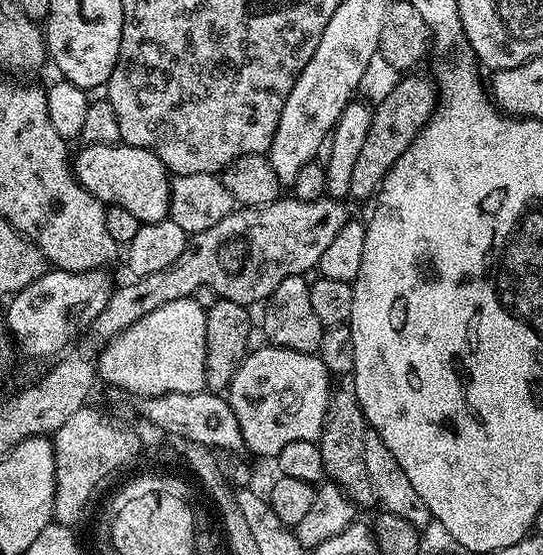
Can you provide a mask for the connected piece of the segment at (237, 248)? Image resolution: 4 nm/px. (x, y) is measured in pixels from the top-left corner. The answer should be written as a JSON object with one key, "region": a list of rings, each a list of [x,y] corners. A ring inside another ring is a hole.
{"region":[[[292,195],[282,196],[258,209],[234,208],[215,227],[194,233],[188,238],[183,255],[163,271],[130,280],[130,285],[114,288],[107,307],[93,320],[91,334],[98,343],[118,337],[155,307],[171,299],[192,297],[199,287],[209,287],[223,301],[246,307],[268,301],[269,296],[288,277],[309,275],[317,269],[323,251],[351,220],[346,202],[328,195],[317,201],[298,201]]]}

